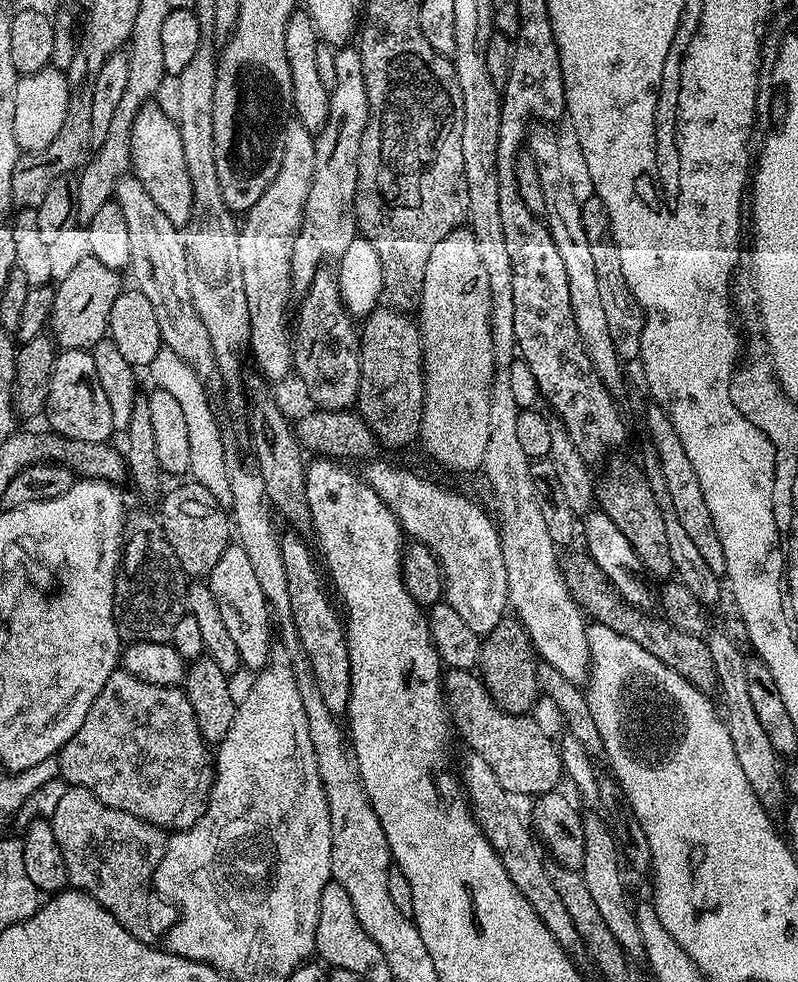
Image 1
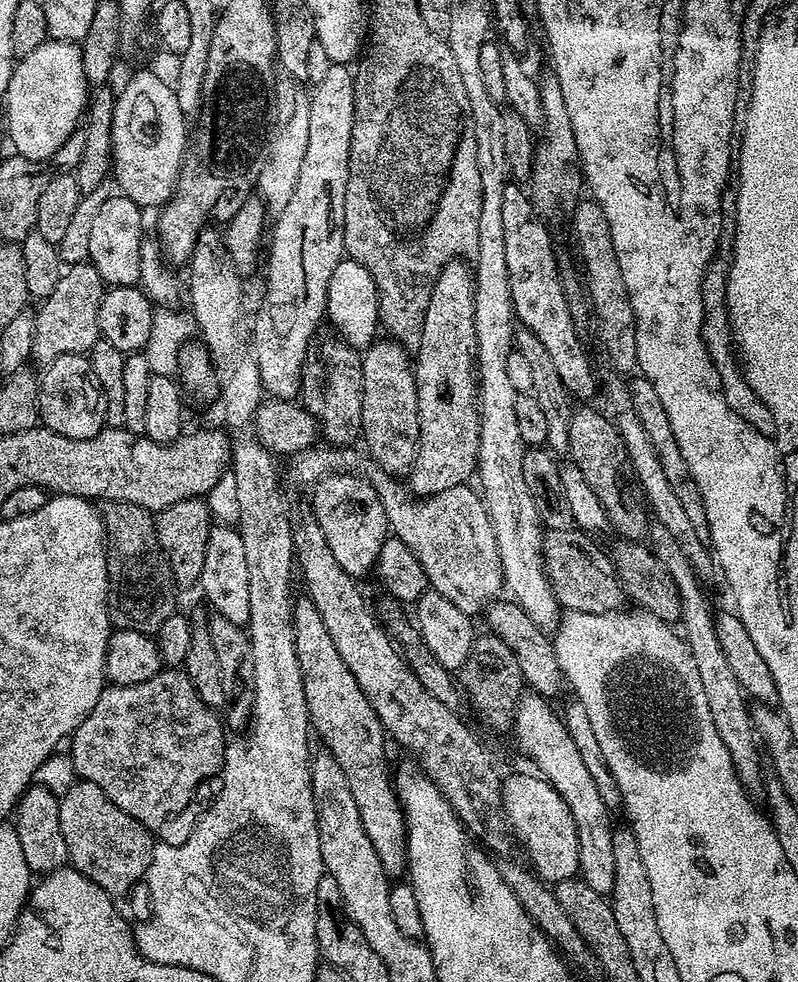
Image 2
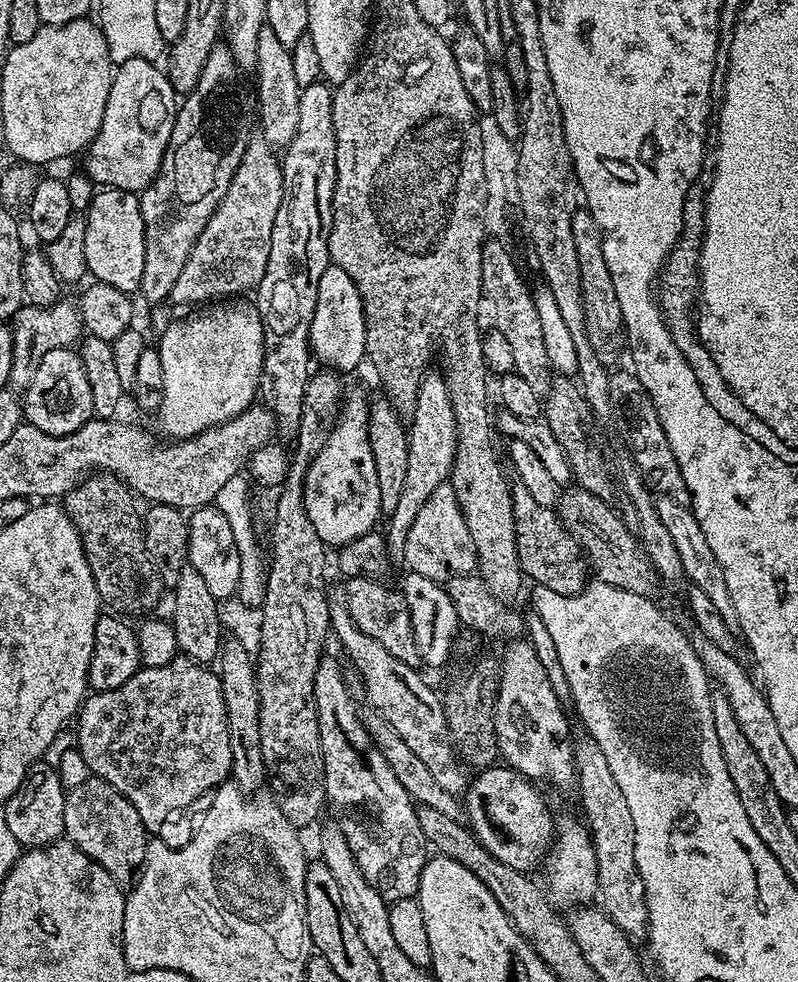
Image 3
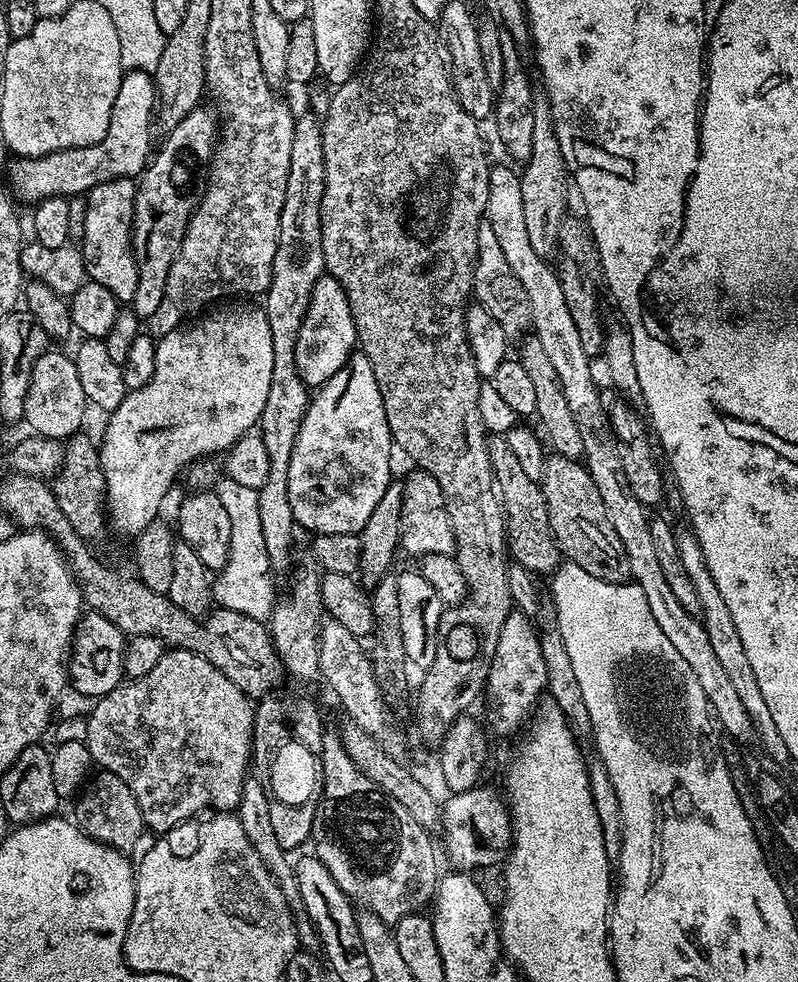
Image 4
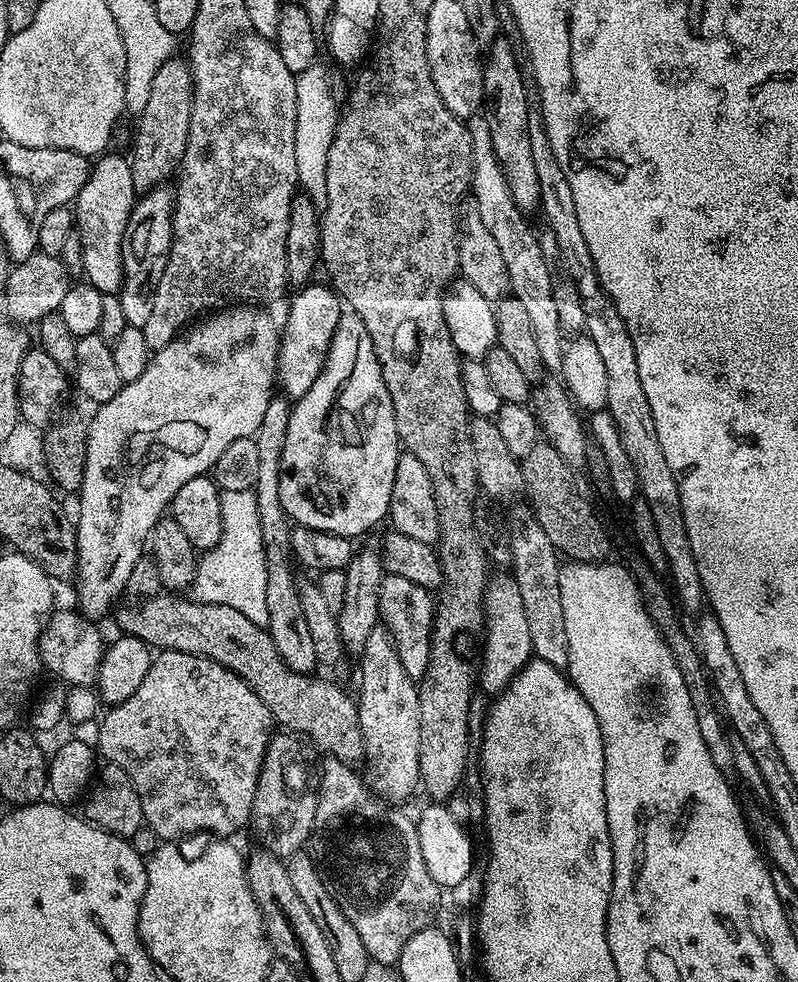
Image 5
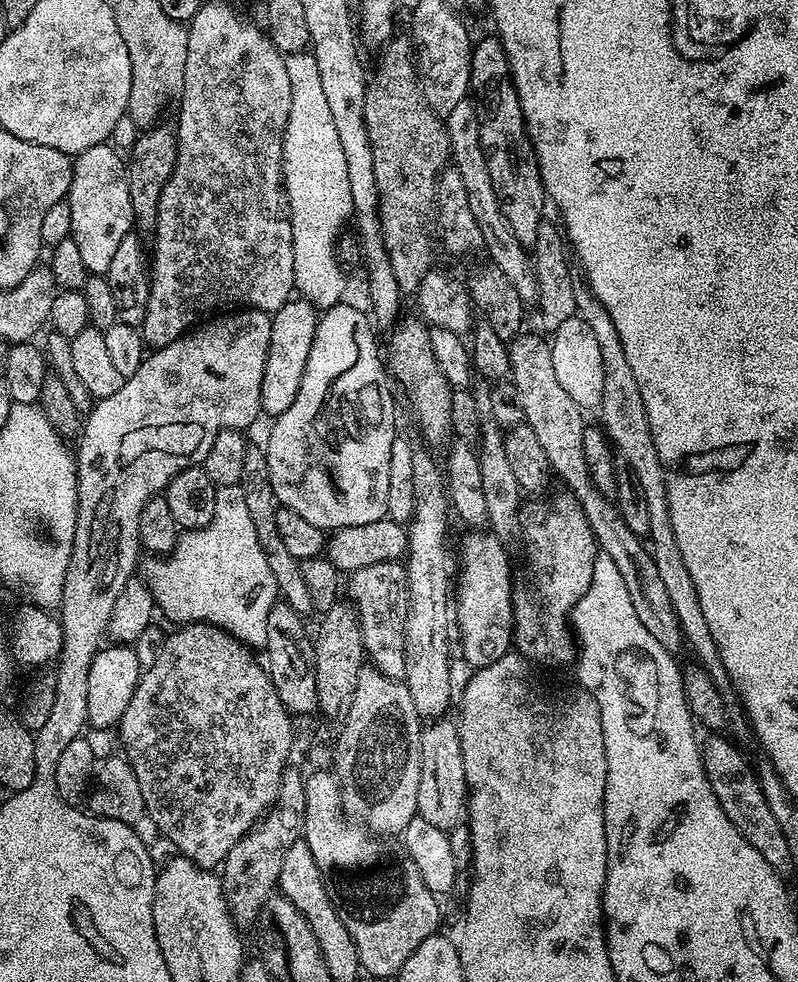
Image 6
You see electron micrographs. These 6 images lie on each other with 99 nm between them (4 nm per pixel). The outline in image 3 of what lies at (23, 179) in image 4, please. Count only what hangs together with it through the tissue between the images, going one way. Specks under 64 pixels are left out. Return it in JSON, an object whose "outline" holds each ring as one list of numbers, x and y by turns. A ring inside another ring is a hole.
{"outline":[[130,58,115,65,102,126,83,157,83,171,93,184,139,194,149,188,160,173,170,130,174,130,178,93,172,89,167,71,156,67,160,66,146,58]]}

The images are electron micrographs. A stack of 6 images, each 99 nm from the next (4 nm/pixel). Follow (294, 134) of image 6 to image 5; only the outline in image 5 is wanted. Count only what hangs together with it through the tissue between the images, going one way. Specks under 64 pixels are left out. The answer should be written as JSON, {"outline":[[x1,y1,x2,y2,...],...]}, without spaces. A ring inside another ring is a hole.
{"outline":[[320,62,302,70,296,77,298,94,298,122,296,123,296,161,298,162,298,184,313,200,323,201,326,186,326,158,330,154,330,142,336,133,338,104,332,97,332,84,328,72]]}

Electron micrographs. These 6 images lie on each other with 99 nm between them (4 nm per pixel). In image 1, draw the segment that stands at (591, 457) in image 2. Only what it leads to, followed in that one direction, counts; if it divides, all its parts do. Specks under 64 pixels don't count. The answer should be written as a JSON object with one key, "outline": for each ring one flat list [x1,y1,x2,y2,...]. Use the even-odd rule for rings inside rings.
{"outline":[[613,459,604,477,597,479,594,484,594,500,599,511,604,512,622,530,622,535,630,546,634,546,634,554,644,564,645,573,660,578,668,578,673,575,670,558,669,539,666,538,665,523,662,522,662,513,653,492,653,485,644,477,644,472,636,464,628,460]]}

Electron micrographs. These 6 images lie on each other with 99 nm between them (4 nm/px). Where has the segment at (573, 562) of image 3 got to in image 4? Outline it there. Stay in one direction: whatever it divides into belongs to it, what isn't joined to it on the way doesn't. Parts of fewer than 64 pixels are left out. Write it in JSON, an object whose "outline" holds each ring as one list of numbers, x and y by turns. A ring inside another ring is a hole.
{"outline":[[489,435,488,453,492,473,496,479,496,490,500,493,501,504,504,505,506,539,511,559,533,574,555,572,562,563,562,555,552,536,543,490,537,481,526,475,526,470,522,470,518,457,510,451,507,435]]}

